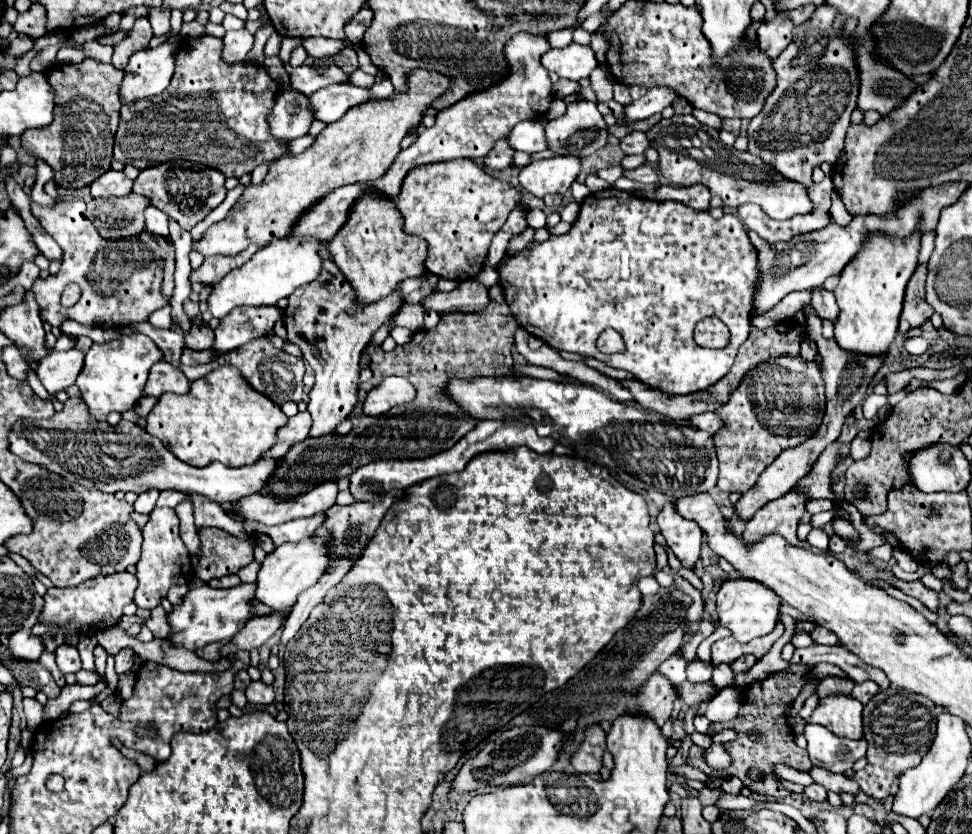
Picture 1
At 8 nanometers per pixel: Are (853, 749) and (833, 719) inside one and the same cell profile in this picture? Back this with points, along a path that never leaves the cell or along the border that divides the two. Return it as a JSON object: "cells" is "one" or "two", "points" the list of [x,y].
{"cells":"two","points":[[808,723],[822,724],[837,736],[852,739],[861,739],[863,737]]}

